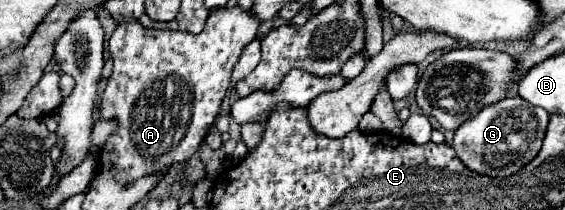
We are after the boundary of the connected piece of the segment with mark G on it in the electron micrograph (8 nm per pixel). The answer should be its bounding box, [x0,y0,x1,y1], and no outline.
[453,96,549,178]

